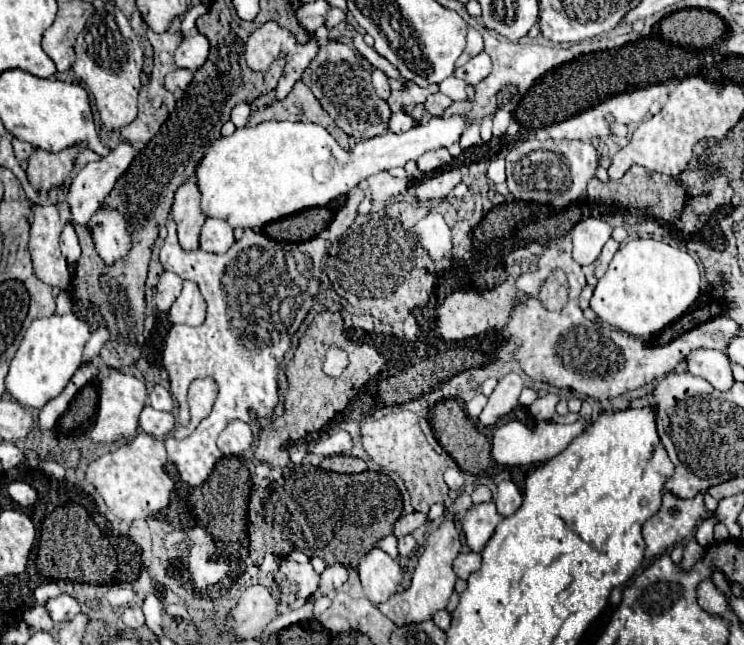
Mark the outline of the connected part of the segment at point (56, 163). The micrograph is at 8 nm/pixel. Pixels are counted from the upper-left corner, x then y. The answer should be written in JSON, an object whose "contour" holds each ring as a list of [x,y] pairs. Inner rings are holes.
{"contour":[[[79,145],[67,147],[59,153],[47,153],[41,149],[35,149],[29,157],[27,167],[27,179],[31,187],[37,189],[37,193],[45,191],[51,193],[53,189],[61,187],[65,177],[69,177],[73,169],[73,159],[79,153]]]}

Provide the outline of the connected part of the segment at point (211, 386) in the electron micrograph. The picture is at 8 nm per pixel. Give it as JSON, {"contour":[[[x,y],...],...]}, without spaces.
{"contour":[[[197,379],[189,387],[189,409],[191,409],[191,421],[175,431],[175,437],[187,437],[195,431],[195,427],[211,413],[213,401],[217,395],[217,385],[211,379]]]}

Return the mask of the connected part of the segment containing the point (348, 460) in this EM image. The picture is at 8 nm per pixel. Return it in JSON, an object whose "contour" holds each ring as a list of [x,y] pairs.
{"contour":[[[335,455],[333,457],[325,457],[325,459],[321,461],[321,468],[325,469],[325,471],[335,473],[356,474],[367,471],[367,463],[357,457]]]}

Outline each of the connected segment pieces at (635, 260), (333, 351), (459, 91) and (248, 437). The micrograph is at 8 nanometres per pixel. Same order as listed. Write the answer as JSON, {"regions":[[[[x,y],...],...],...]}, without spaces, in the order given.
{"regions":[[[[655,239],[625,243],[613,257],[607,273],[599,279],[591,297],[591,309],[609,325],[635,337],[651,337],[679,319],[701,293],[697,261],[683,249]]],[[[329,347],[325,359],[323,359],[323,371],[329,377],[339,377],[349,365],[349,357],[341,347]]],[[[449,77],[449,79],[445,79],[445,81],[439,85],[439,89],[441,89],[445,95],[453,97],[453,101],[459,101],[461,97],[463,97],[463,99],[467,97],[465,87],[467,87],[467,85],[465,85],[461,79],[457,79],[457,77]]],[[[231,421],[219,435],[217,447],[223,455],[241,455],[253,443],[253,433],[247,423]]]]}

